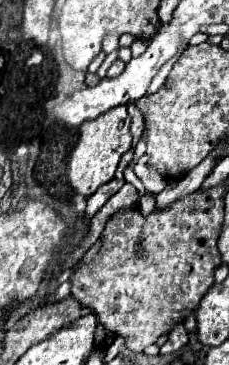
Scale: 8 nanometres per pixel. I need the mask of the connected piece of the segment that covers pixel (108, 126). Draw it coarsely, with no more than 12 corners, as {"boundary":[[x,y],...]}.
{"boundary":[[126,106],[78,128],[70,186],[86,198],[130,146]]}

